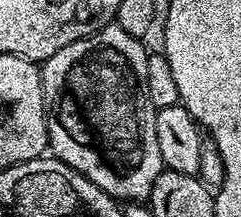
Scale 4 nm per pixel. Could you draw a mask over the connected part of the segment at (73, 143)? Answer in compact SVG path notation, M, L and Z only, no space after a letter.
M108 25L102 27L99 31L94 31L89 37L65 45L65 49L57 49L57 53L53 53L53 57L42 60L39 73L41 89L43 90L43 109L47 112L47 145L50 154L65 165L69 165L77 173L84 175L89 181L93 181L93 185L97 185L97 189L109 193L116 201L150 200L153 181L157 181L157 177L165 169L161 157L161 148L157 146L156 108L151 106L145 85L145 65L149 51L148 48L143 48L143 45L140 40L129 37L129 33L125 33L125 29Z

